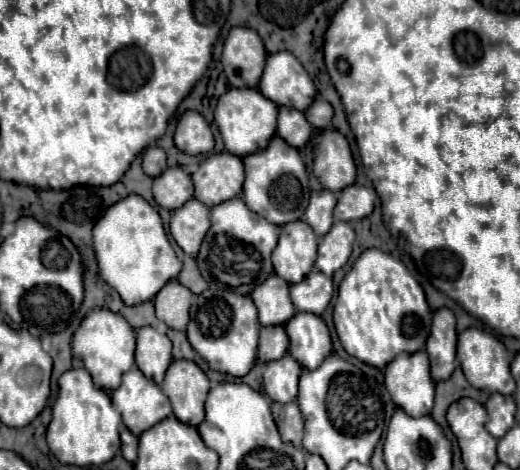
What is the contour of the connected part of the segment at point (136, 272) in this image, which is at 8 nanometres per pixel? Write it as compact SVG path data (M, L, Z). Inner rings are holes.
M128 195L110 209L94 227L94 251L100 267L100 277L118 291L124 305L140 305L152 301L166 285L182 271L182 261L176 257L160 215L138 195Z

